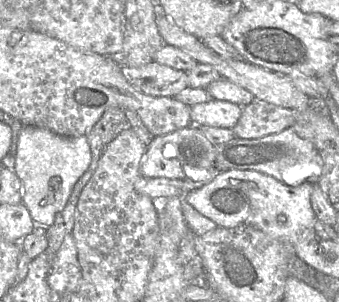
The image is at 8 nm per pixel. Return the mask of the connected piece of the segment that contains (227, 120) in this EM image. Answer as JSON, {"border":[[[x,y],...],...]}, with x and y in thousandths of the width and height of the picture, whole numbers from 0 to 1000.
{"border":[[[622,325],[560,351],[563,404],[581,417],[687,424],[711,384],[714,358],[696,341]]]}

